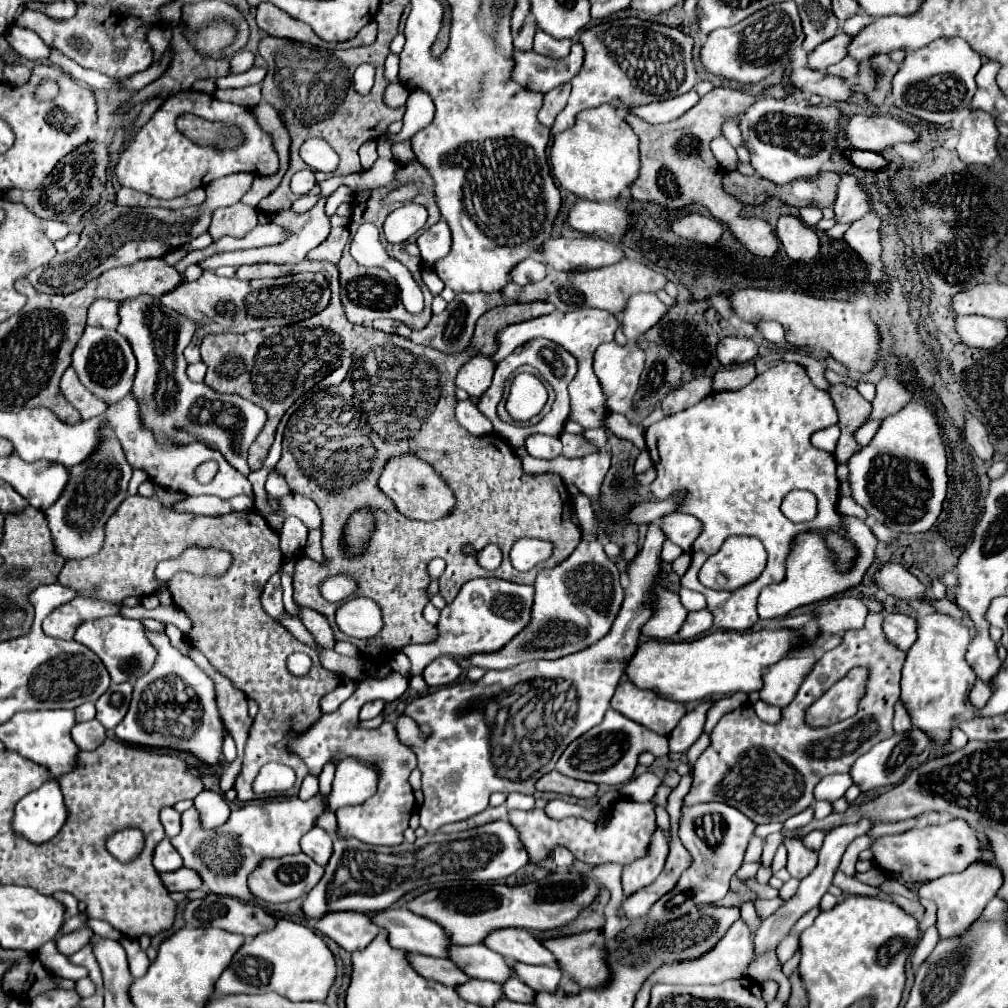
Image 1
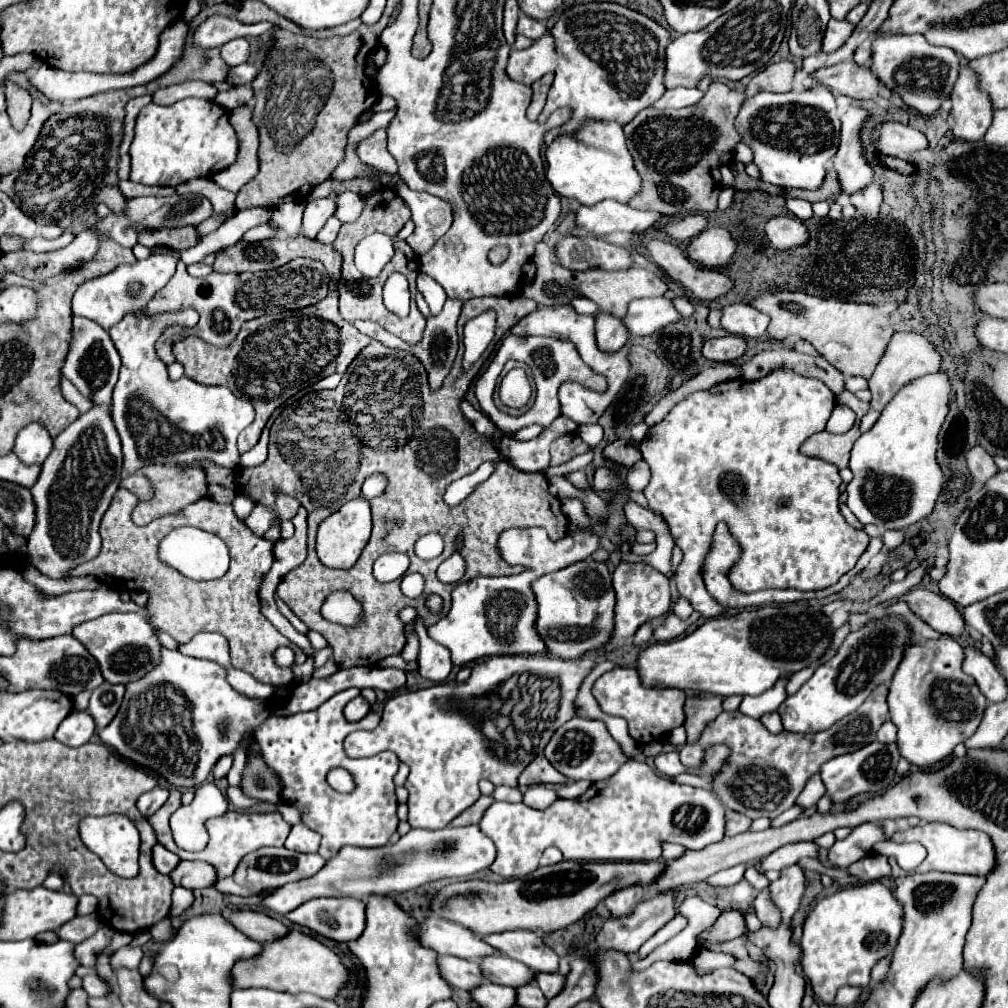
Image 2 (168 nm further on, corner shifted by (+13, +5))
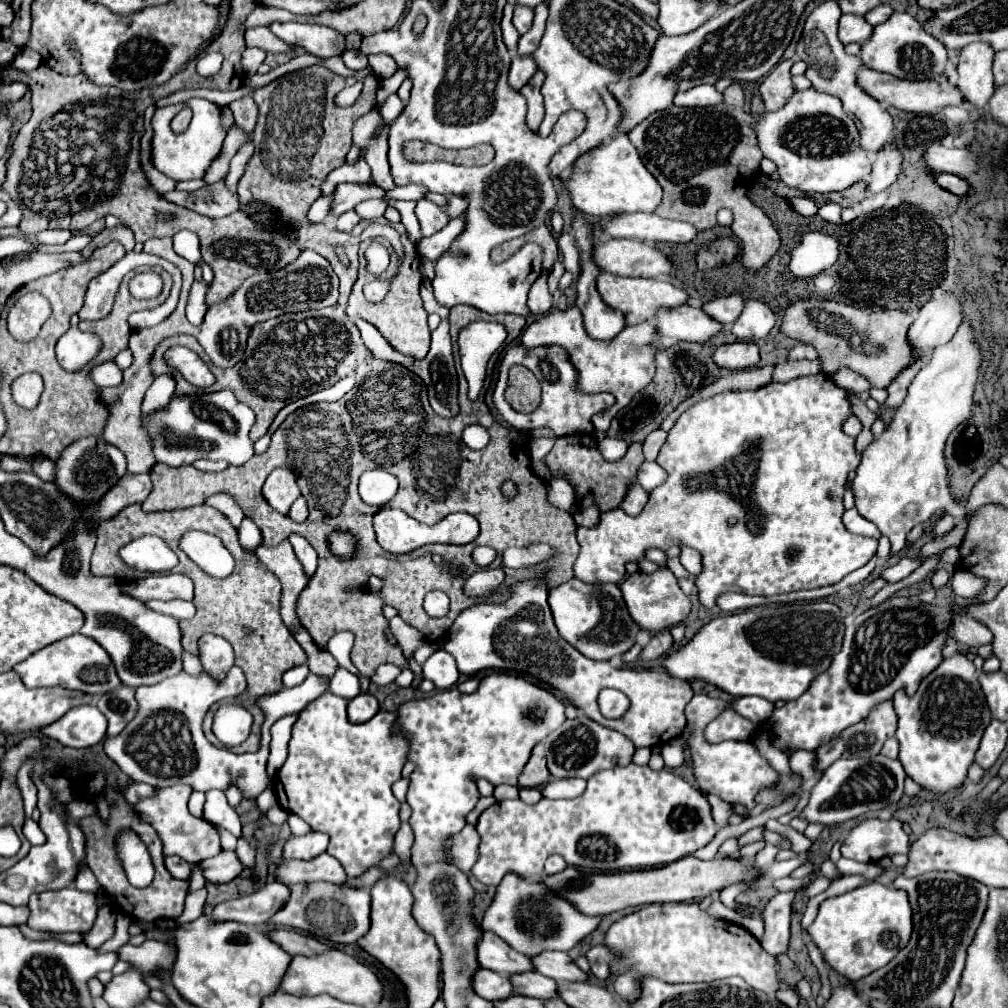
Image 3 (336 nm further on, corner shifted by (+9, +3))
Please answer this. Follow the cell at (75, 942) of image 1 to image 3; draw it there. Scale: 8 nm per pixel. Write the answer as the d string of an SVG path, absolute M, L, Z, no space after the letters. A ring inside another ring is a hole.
M103 906L99 910L99 916L95 920L95 926L91 928L91 932L83 934L87 946L91 948L99 948L107 938L111 938L115 934L115 914L109 906Z

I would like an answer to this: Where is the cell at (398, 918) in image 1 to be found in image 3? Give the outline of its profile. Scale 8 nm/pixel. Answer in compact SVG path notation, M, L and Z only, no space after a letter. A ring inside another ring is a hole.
M483 932L483 938L477 946L477 958L483 968L489 968L493 972L499 972L503 976L533 972L535 966L531 958L515 952L511 946L507 946L499 936L493 932Z

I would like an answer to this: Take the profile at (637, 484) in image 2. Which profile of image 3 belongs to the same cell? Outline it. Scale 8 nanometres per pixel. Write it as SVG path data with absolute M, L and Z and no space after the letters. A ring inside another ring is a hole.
M645 462L639 472L637 472L637 482L647 490L651 492L653 488L657 488L659 484L663 484L667 478L667 472L657 464L657 462Z

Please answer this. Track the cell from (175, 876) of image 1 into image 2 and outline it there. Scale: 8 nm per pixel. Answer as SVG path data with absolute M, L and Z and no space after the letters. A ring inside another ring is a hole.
M179 862L169 876L175 886L183 886L189 890L209 888L211 882L217 880L215 868L207 862Z

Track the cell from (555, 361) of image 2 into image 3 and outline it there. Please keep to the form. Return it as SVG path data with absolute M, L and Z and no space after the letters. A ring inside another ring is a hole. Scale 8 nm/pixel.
M515 346L511 348L503 362L501 362L501 368L499 368L499 380L497 380L497 386L495 386L495 392L493 392L493 402L497 406L497 410L501 412L501 416L517 430L535 430L535 428L551 428L555 432L555 436L567 436L567 434L593 434L593 424L591 424L591 416L597 414L597 412L603 412L607 408L613 406L613 396L611 394L581 394L577 388L577 370L573 368L571 360L569 360L569 354L565 348L561 346L543 346L543 348L525 348L525 346ZM513 364L523 364L527 366L541 382L541 388L543 388L543 398L541 398L541 404L535 412L531 414L509 414L509 406L505 404L505 388L507 388L507 374L509 374L509 368Z

